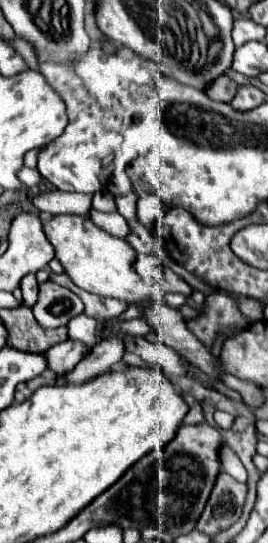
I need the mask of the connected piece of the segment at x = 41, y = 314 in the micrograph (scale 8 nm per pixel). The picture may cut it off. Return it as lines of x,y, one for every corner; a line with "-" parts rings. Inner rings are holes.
46,281
40,283
40,297
32,311
42,327
56,329
60,325
66,325
78,313
82,313
84,303
70,289
54,281

